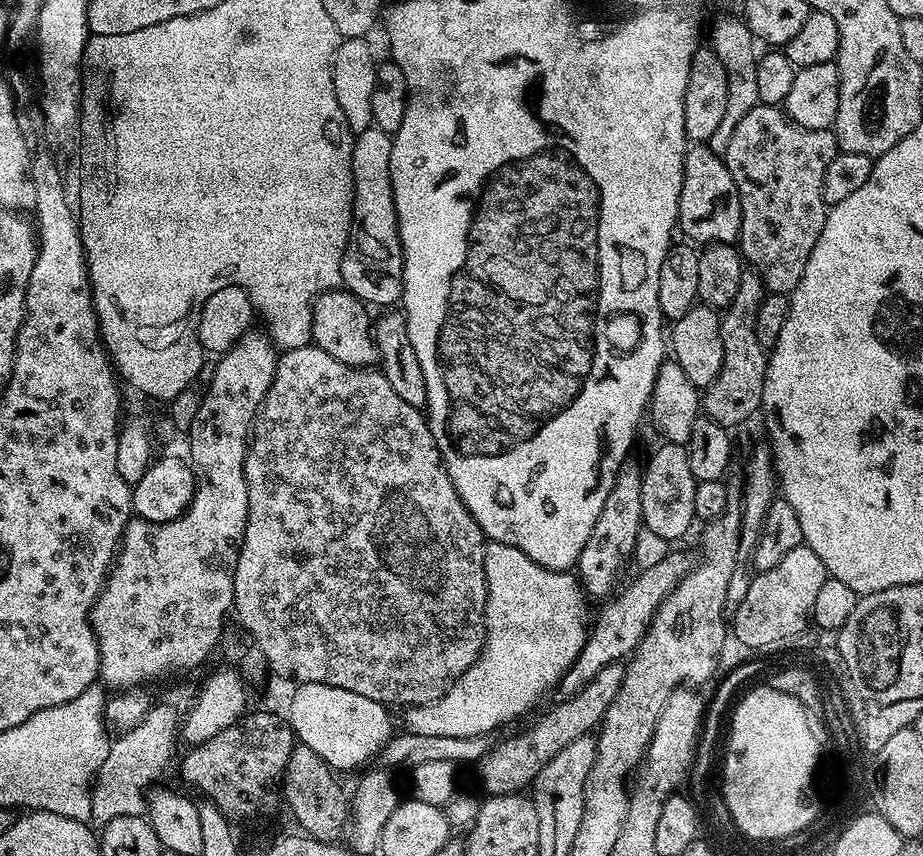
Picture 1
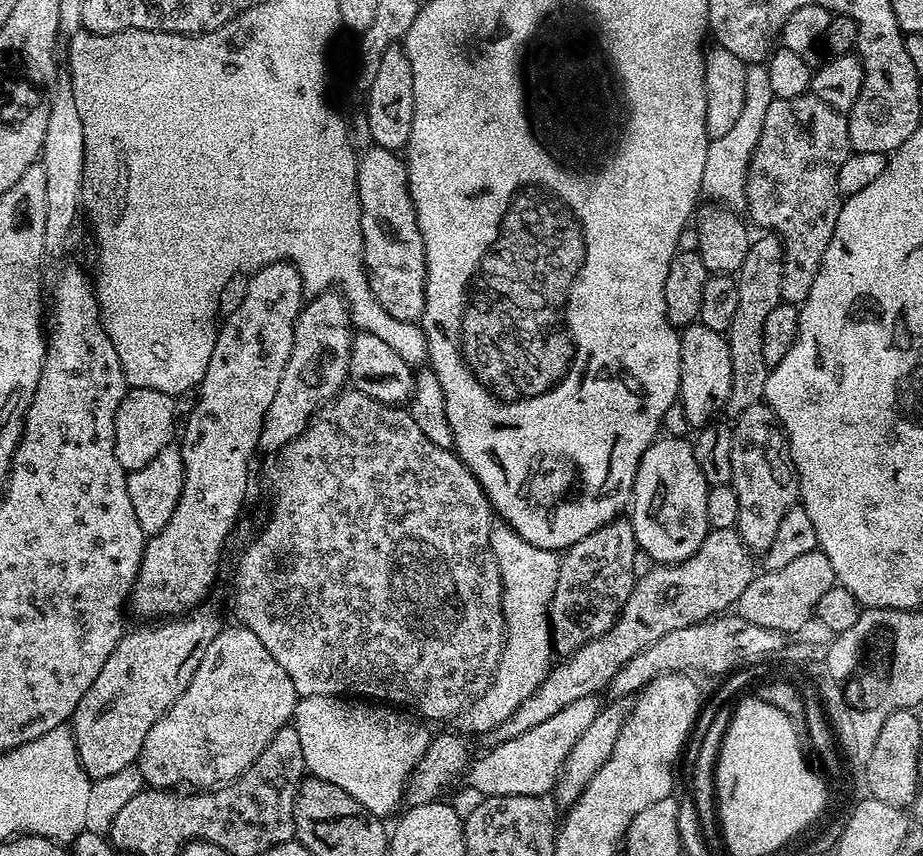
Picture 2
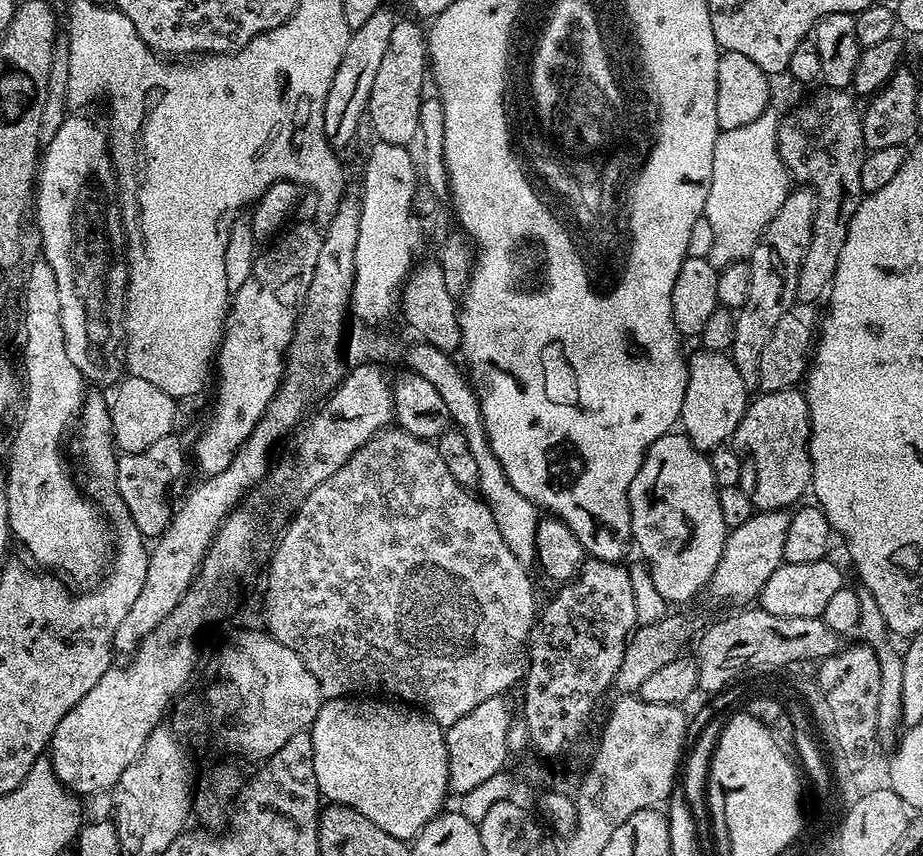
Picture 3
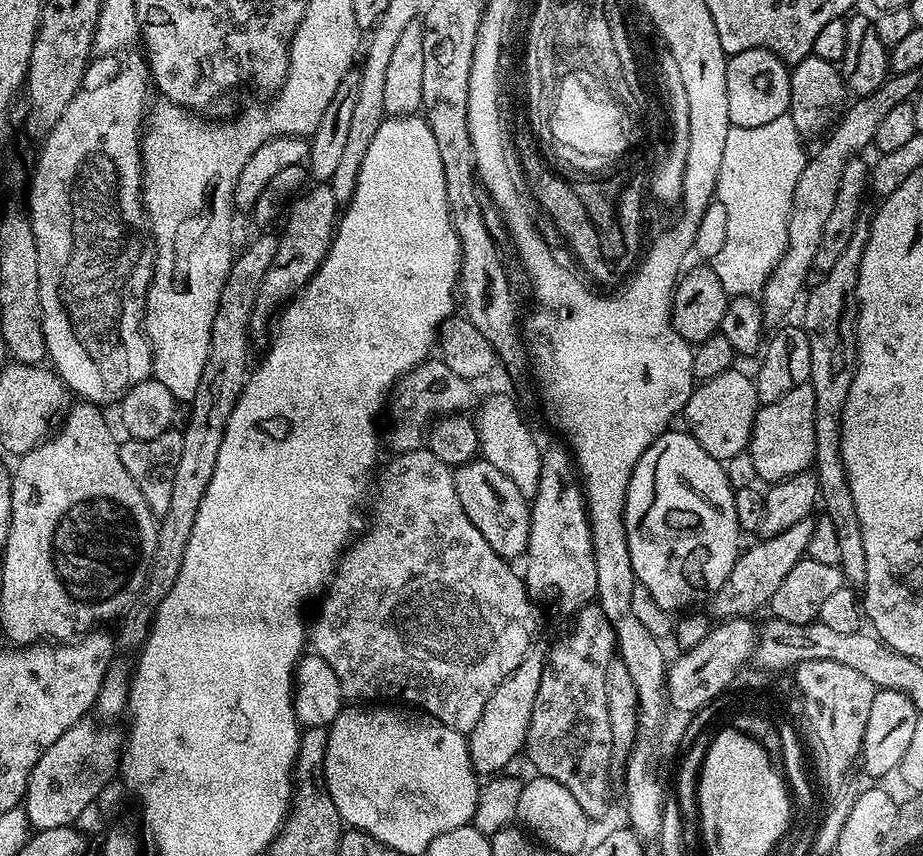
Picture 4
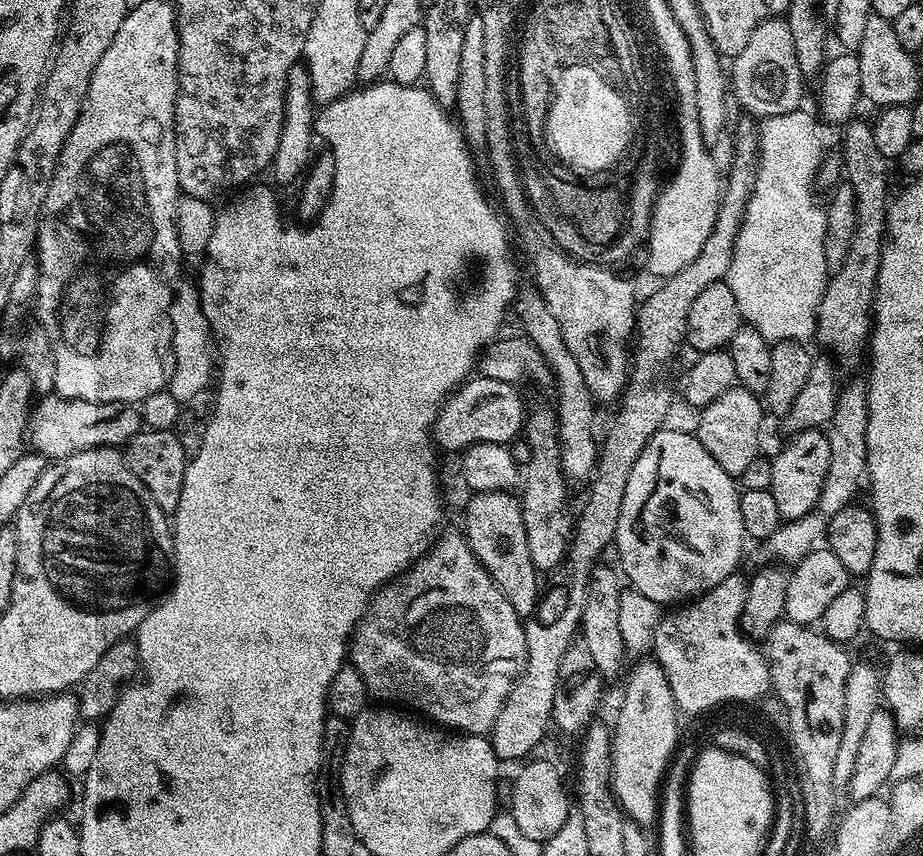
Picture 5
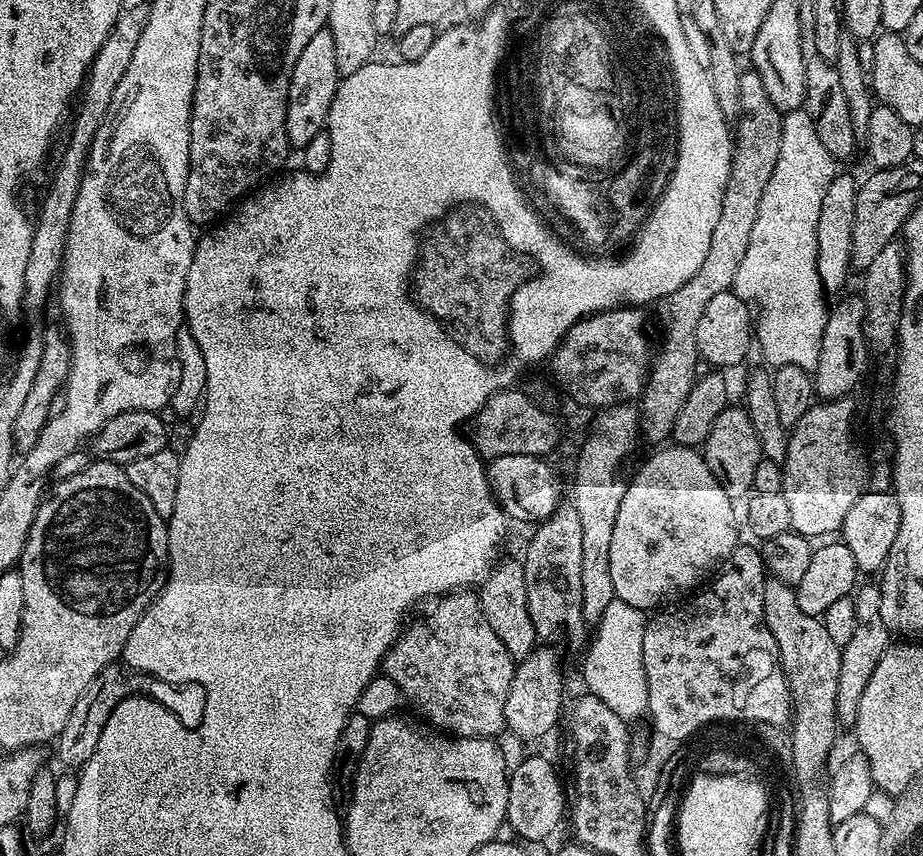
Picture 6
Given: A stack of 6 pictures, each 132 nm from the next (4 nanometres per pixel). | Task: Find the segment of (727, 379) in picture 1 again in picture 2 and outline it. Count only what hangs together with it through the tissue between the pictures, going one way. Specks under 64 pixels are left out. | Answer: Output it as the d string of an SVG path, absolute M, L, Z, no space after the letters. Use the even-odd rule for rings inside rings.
M760 234L748 247L746 262L742 262L736 289L738 290L738 310L734 314L734 322L730 322L727 330L730 346L730 362L732 363L732 385L727 411L739 414L752 404L759 404L764 399L764 387L770 366L762 358L762 325L766 322L770 310L778 306L780 287L782 286L782 266L784 265L784 248L780 239L774 234Z

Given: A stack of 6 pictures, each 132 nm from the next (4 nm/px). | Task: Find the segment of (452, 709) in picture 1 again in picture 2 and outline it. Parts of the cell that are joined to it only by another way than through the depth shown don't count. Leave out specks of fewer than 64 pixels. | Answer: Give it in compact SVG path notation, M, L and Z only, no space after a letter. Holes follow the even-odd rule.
M503 522L492 525L490 550L494 550L504 587L500 607L504 613L504 649L496 673L492 675L492 685L458 717L458 723L461 724L459 727L465 733L487 734L502 726L502 722L506 722L506 718L510 718L510 714L514 714L514 710L518 710L518 706L522 706L522 702L526 702L526 698L530 698L530 694L538 690L554 663L548 608L552 604L554 586L558 582L560 556L526 542L526 538L522 538L510 525Z

